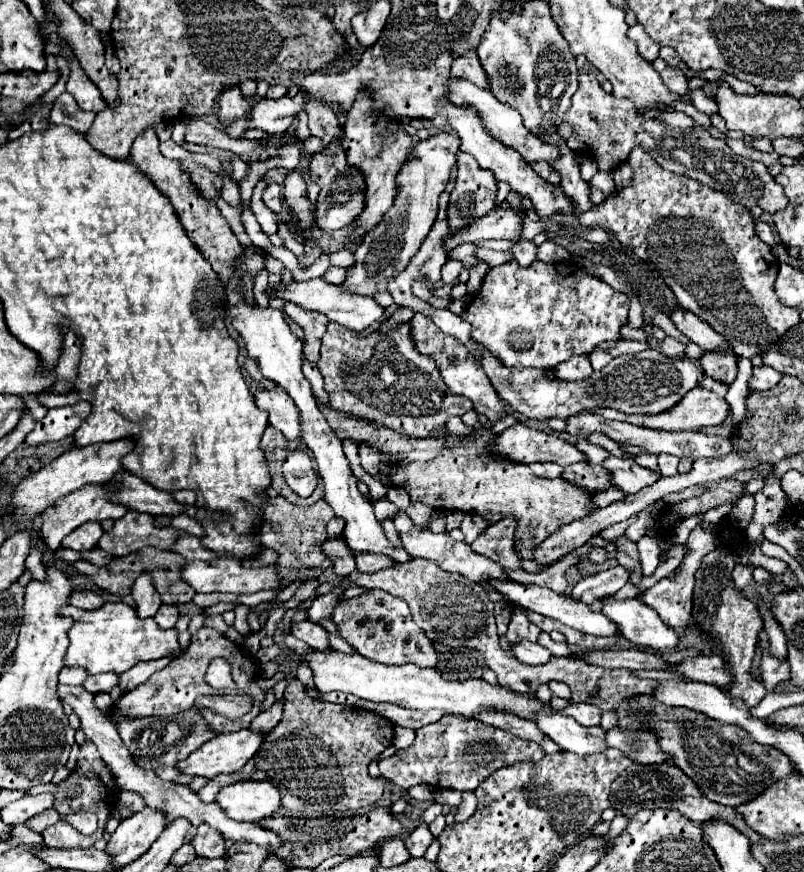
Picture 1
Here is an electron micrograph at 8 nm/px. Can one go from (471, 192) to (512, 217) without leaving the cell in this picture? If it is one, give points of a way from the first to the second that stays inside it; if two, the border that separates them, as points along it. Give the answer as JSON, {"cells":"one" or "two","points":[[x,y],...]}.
{"cells":"two","points":[[450,234],[468,228],[469,225],[473,224],[473,221],[485,216],[496,208]]}

